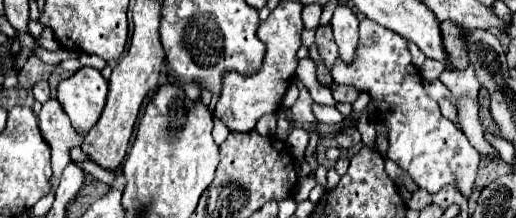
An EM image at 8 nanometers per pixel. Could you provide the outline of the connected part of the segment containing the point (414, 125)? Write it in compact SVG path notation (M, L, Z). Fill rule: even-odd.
M365 18L359 24L359 50L355 62L347 65L337 58L331 76L337 84L351 84L361 92L371 94L377 108L377 120L389 126L387 156L403 168L417 186L439 192L441 186L455 184L459 192L469 198L479 166L479 152L469 144L463 130L439 112L437 102L425 94L421 74L411 62L405 38Z

